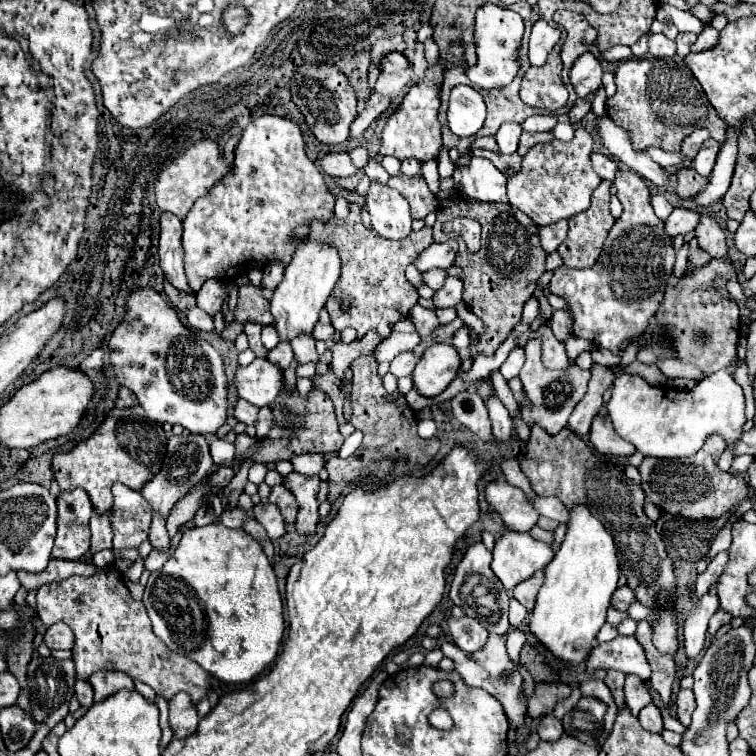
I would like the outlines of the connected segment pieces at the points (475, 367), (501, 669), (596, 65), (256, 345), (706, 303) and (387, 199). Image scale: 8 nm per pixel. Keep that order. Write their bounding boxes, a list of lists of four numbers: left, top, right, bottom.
[[459,332,517,389],[440,634,528,730],[570,52,602,100],[244,322,268,358],[656,258,740,378],[366,182,412,240]]

